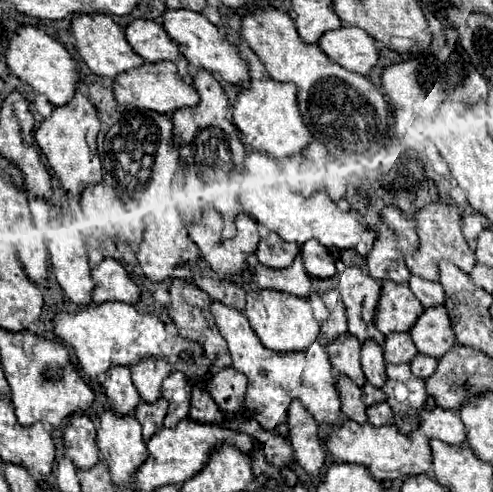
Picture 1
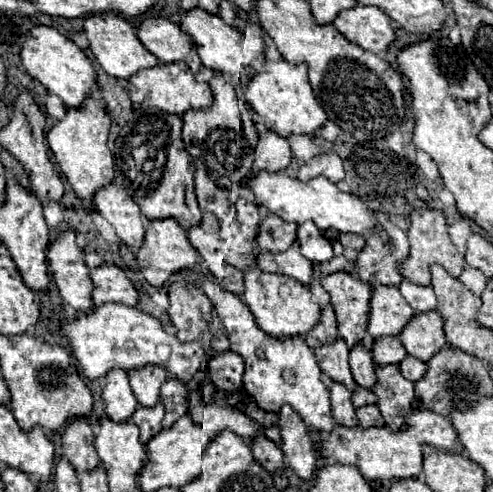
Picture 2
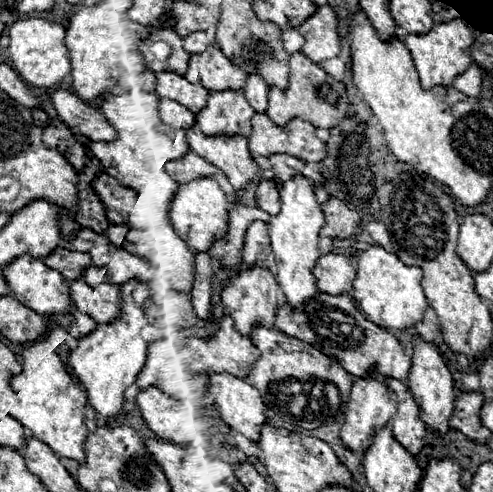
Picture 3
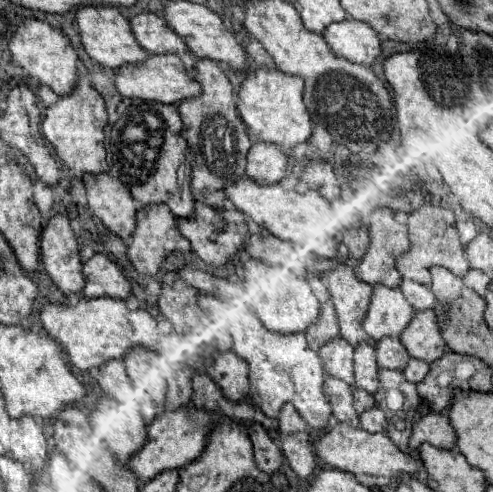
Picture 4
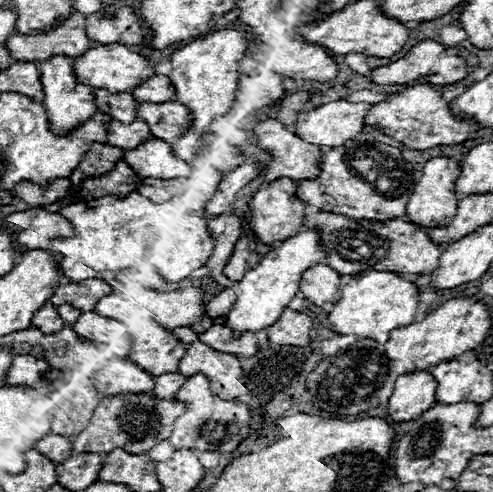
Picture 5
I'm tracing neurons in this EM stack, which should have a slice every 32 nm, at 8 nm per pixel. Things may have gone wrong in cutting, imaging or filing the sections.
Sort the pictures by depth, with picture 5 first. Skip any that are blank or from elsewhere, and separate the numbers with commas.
5, 3, 4, 1, 2

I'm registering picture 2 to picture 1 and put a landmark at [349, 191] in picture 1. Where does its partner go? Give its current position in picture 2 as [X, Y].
[347, 174]

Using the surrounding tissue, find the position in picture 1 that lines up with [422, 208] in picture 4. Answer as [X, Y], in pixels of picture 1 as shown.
[429, 201]

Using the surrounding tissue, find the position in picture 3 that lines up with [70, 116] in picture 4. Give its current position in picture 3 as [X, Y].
[302, 472]

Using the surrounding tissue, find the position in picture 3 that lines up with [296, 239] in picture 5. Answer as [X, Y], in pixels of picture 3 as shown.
[287, 294]

